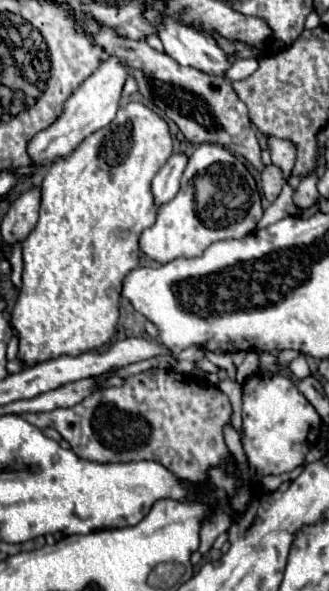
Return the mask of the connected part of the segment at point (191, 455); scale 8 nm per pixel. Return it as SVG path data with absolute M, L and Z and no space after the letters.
M150 369L128 377L122 387L108 387L94 391L82 403L68 409L54 409L48 413L26 413L24 419L38 429L56 429L72 447L72 451L86 461L96 463L128 463L128 461L156 461L170 469L180 479L192 483L208 481L208 471L212 467L224 467L228 475L236 471L232 453L226 449L224 425L230 423L232 405L230 399L212 383L196 379L192 375L182 375L174 369Z

